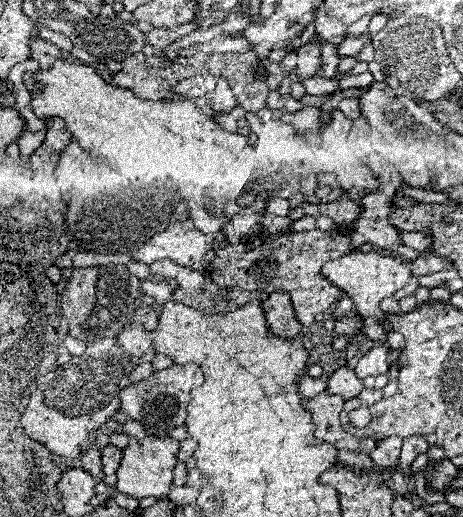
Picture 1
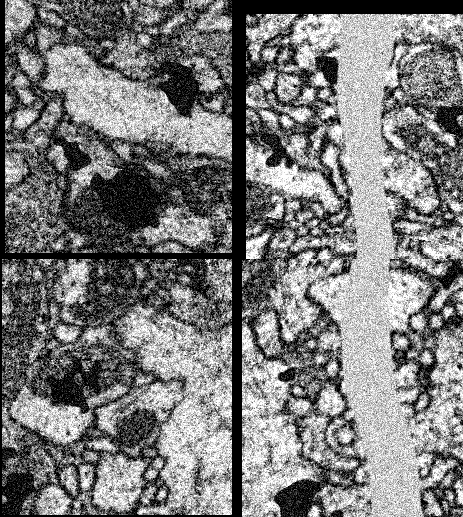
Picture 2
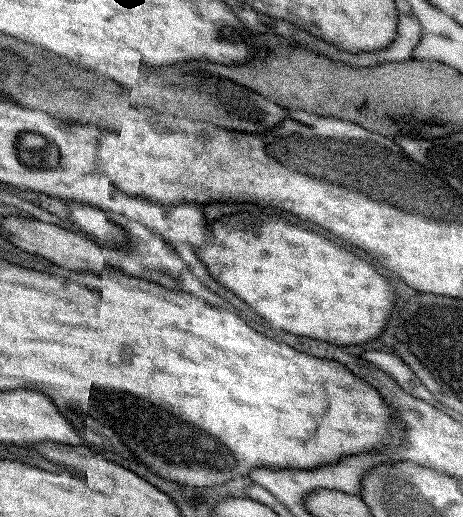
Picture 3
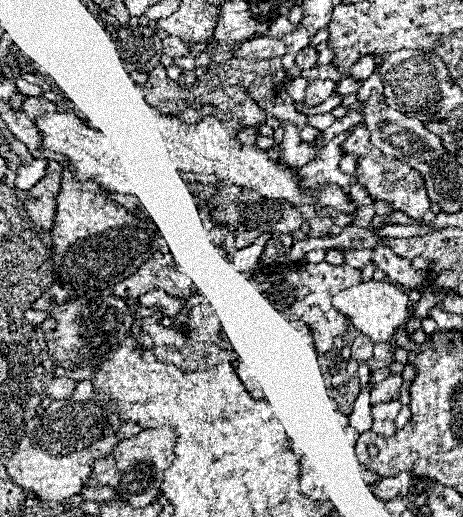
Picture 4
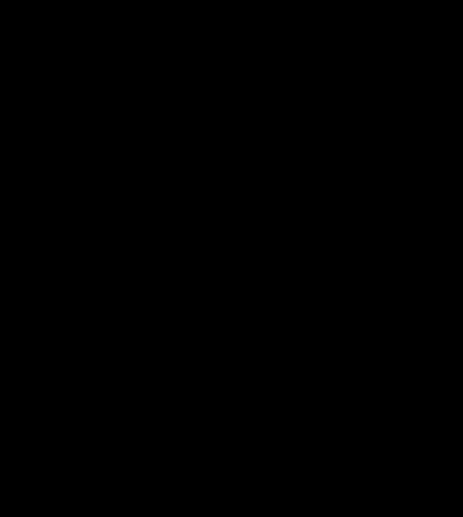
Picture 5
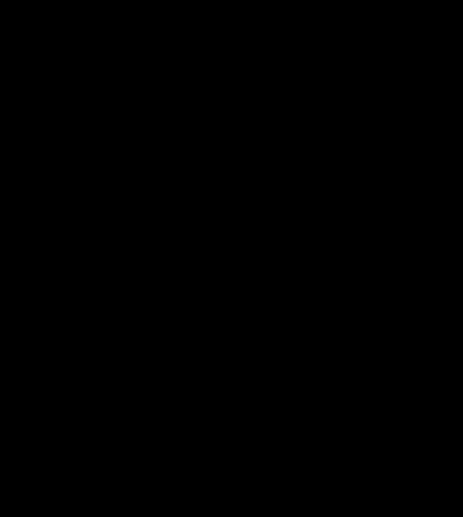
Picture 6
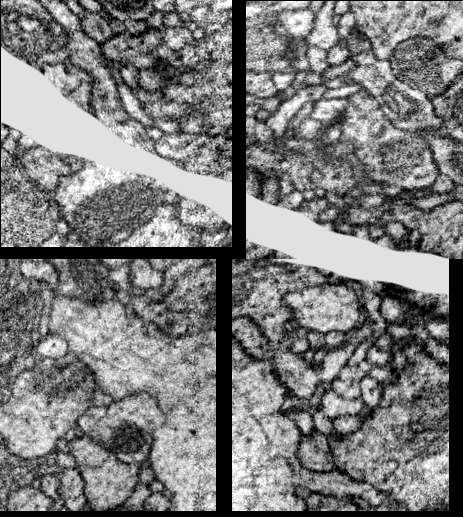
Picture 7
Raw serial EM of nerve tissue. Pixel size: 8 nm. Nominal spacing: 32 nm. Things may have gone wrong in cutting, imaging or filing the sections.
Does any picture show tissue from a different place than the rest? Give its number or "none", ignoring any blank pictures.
3

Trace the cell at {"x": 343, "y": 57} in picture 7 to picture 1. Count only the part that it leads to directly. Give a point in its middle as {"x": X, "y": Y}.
{"x": 308, "y": 60}

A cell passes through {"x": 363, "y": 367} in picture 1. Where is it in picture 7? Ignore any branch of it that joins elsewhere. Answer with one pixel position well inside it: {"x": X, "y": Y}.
{"x": 347, "y": 384}

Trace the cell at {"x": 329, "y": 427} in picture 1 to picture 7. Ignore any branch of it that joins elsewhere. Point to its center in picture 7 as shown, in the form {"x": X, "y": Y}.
{"x": 314, "y": 454}

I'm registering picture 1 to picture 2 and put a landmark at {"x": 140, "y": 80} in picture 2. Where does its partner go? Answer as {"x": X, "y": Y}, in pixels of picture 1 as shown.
{"x": 150, "y": 102}

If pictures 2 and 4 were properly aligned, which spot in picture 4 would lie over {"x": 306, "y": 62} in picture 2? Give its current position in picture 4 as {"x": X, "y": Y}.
{"x": 340, "y": 66}

